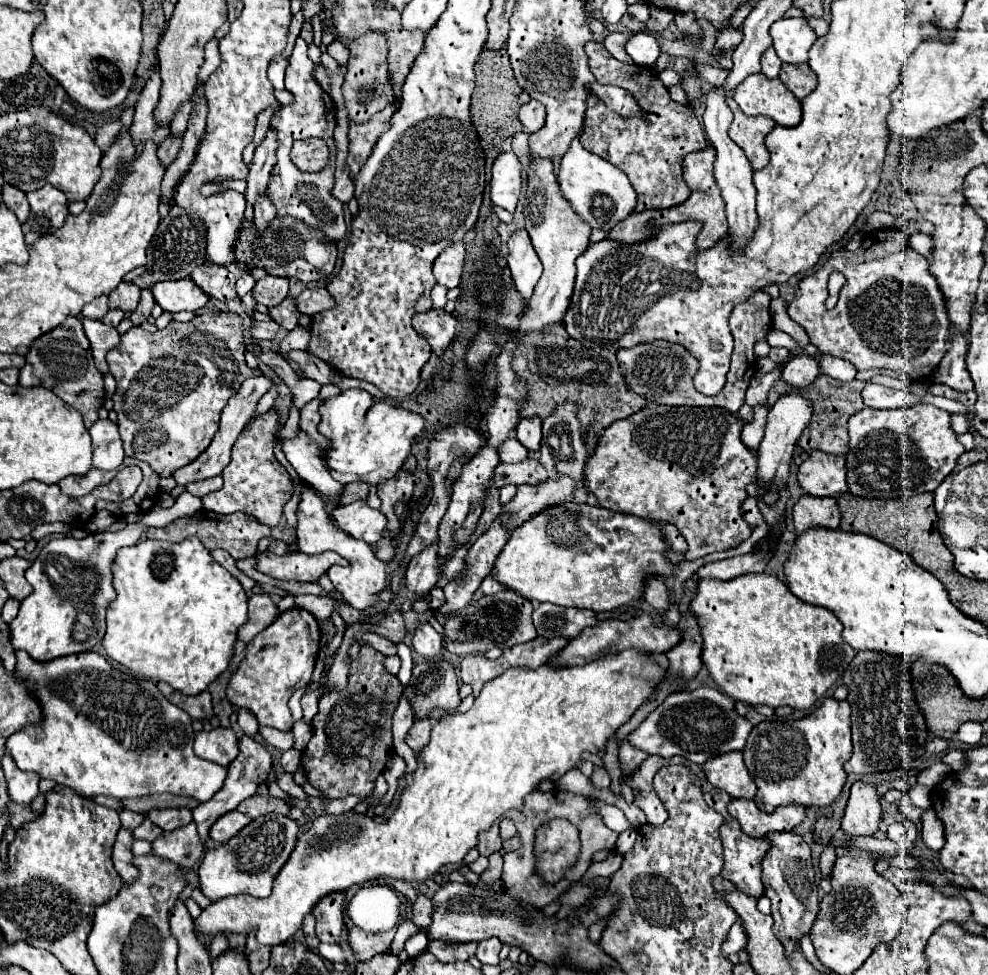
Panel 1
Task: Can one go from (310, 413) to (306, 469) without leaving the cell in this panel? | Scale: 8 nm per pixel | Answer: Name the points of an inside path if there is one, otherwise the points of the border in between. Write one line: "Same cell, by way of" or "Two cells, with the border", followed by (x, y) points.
Two cells, with the border (300, 430), (303, 430), (312, 440), (315, 440), (315, 443), (317, 443), (317, 445), (319, 446), (320, 452)

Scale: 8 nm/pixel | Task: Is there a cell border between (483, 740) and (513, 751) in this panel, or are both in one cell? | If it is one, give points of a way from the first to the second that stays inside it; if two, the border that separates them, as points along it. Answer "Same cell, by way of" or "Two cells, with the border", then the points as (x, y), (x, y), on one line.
Same cell, by way of (496, 752)

